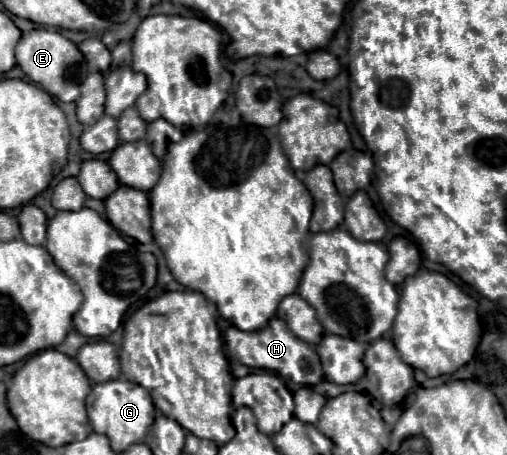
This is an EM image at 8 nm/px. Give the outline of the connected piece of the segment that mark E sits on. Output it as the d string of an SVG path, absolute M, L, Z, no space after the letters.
M44 28L30 30L20 38L16 46L16 64L32 82L62 102L76 102L80 98L80 84L88 76L88 66L78 46L64 38L60 32Z

